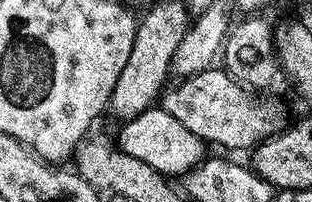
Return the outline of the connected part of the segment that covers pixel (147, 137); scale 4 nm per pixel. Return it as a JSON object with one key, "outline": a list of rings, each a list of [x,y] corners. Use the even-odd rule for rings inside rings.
{"outline":[[[160,108],[146,110],[140,116],[122,122],[120,128],[122,131],[119,132],[118,138],[116,137],[118,149],[128,156],[136,156],[136,160],[144,160],[144,164],[167,176],[181,176],[194,170],[208,154],[207,143],[203,142],[200,136],[188,132],[188,128],[180,124],[180,120],[173,119],[168,116],[168,112]]]}

